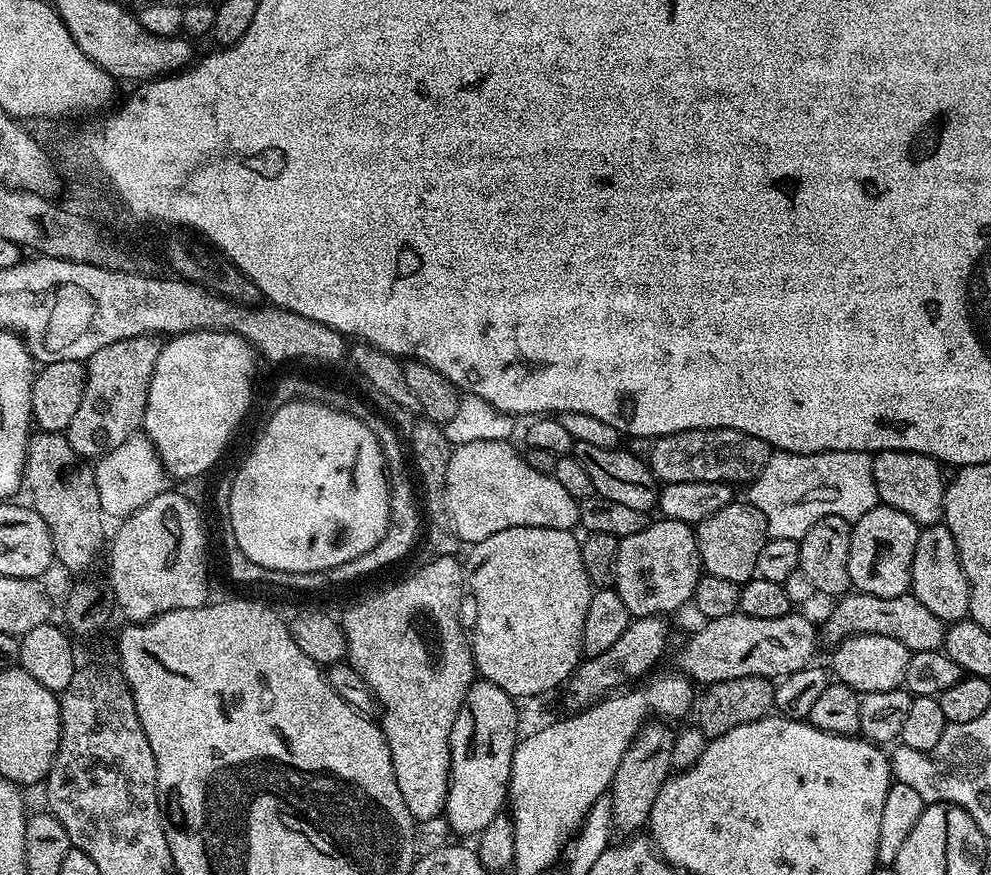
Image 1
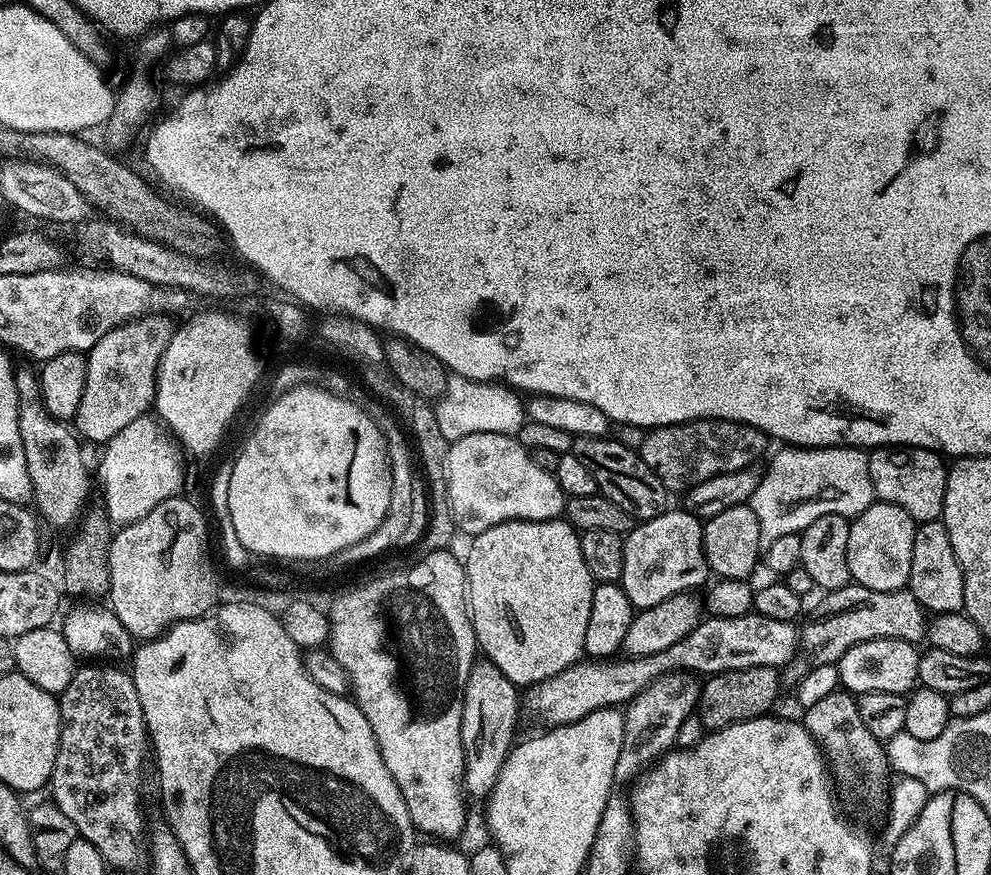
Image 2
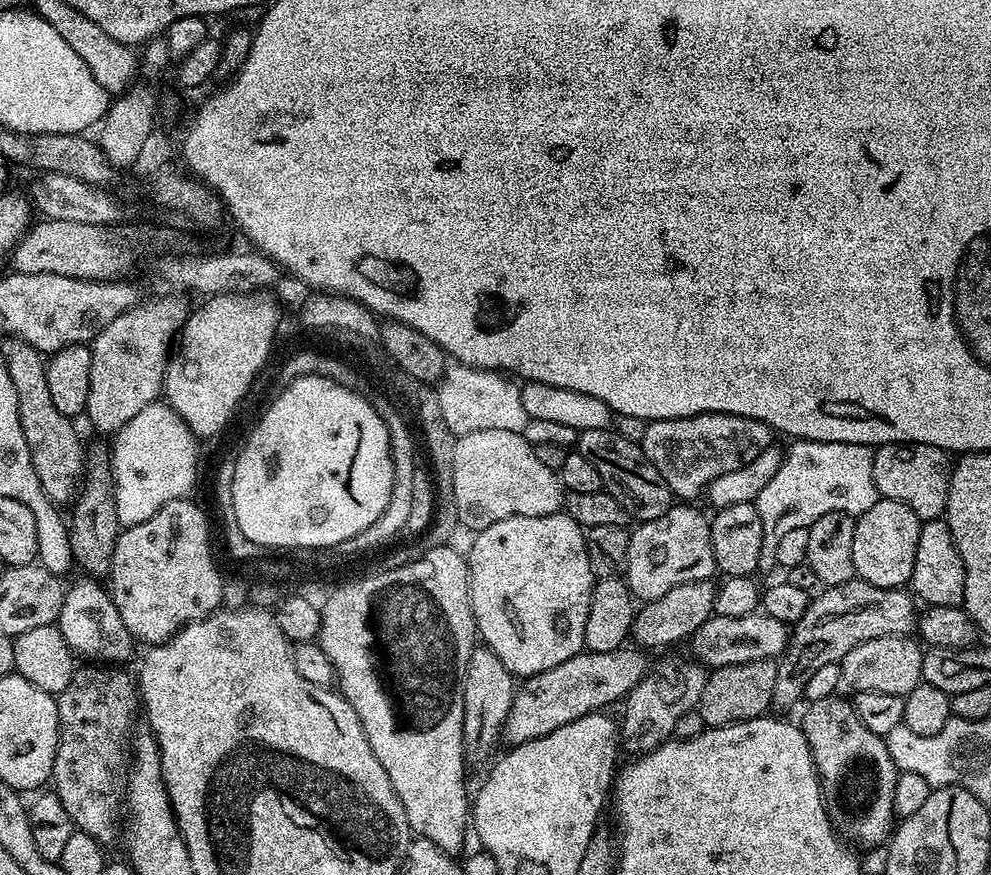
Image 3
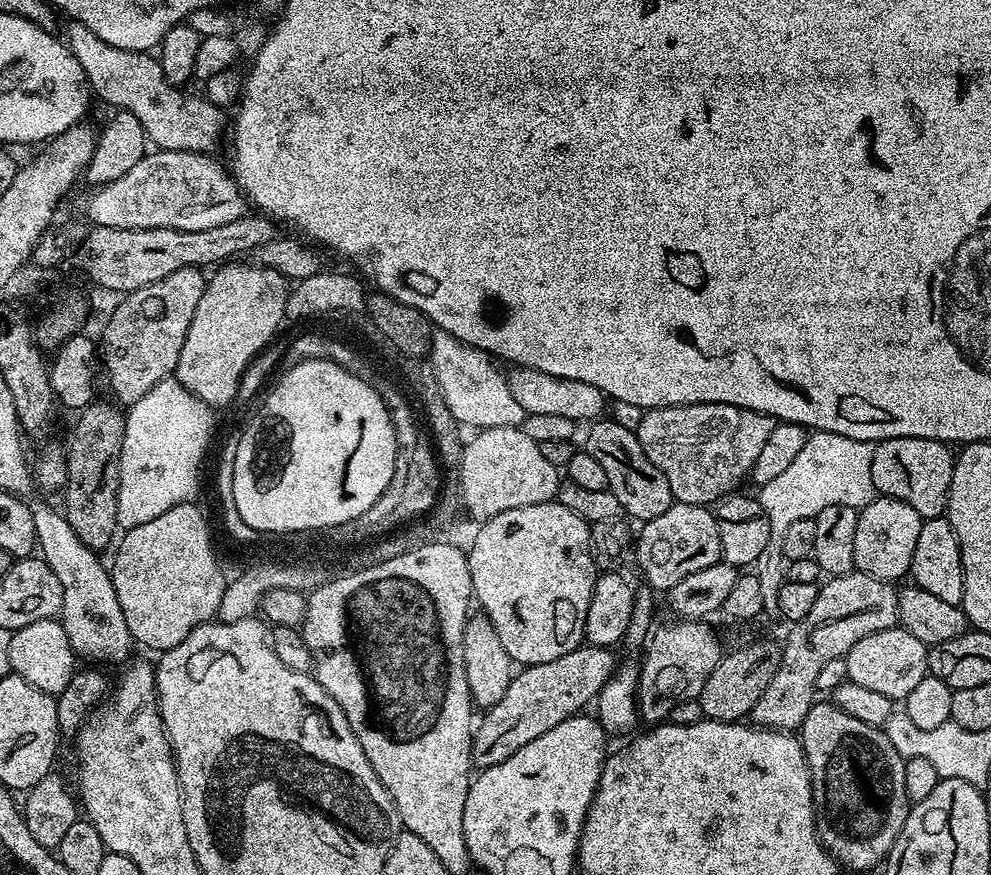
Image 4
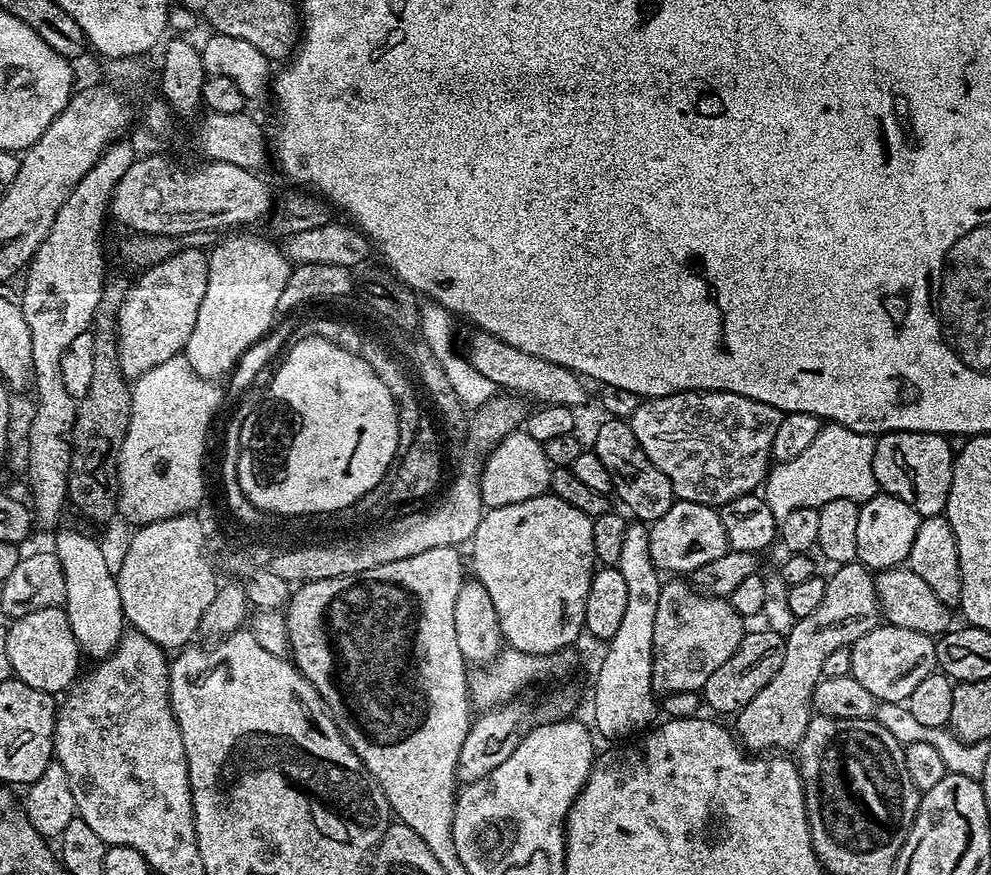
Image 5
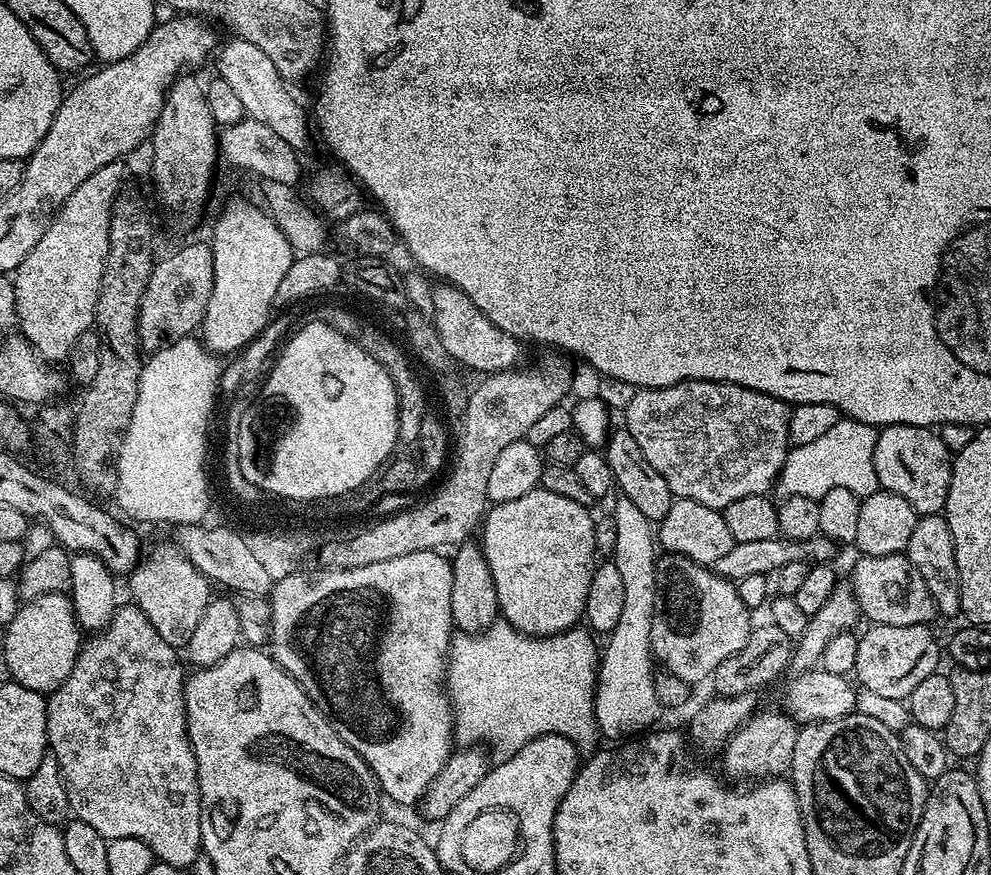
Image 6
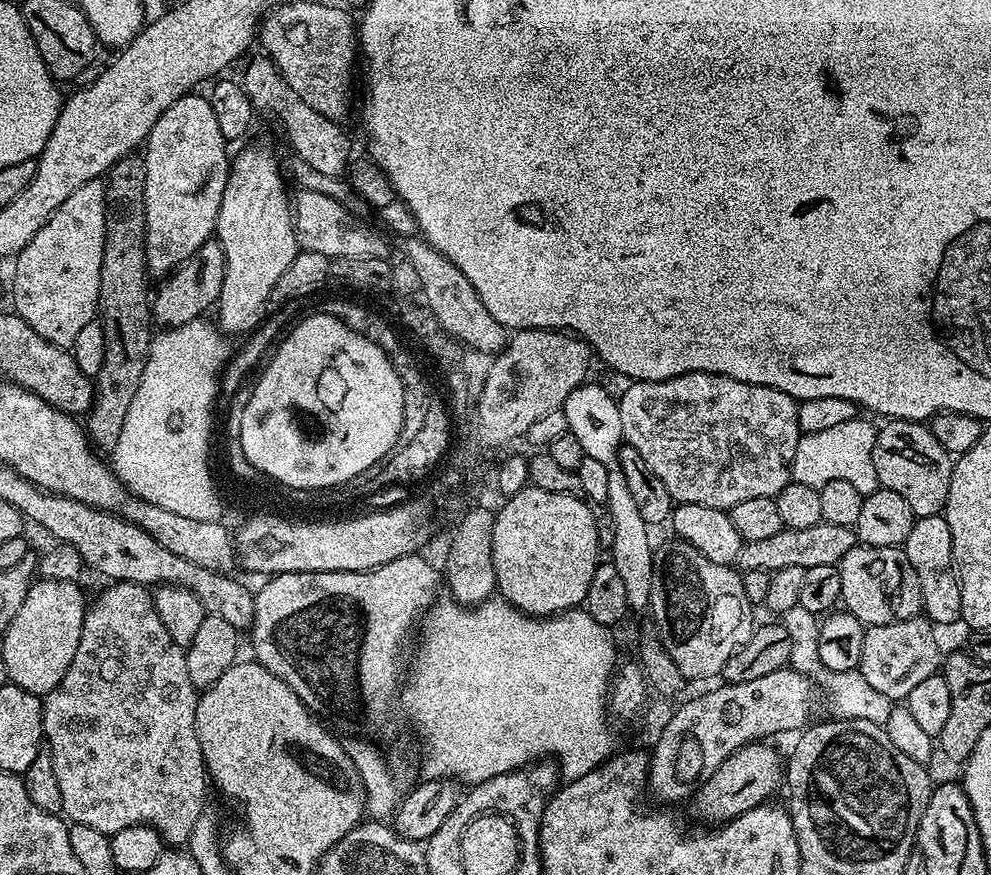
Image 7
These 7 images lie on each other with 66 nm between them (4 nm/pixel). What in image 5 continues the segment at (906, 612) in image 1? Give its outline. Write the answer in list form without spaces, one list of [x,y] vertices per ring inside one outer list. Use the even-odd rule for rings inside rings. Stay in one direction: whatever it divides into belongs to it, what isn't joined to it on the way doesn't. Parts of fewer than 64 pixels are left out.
[[[859,562],[842,564],[826,580],[826,594],[822,602],[806,618],[797,620],[784,636],[784,657],[778,674],[750,698],[741,712],[735,713],[735,735],[741,745],[753,754],[768,754],[773,750],[795,749],[806,734],[806,726],[814,715],[812,691],[824,676],[822,662],[834,650],[848,648],[862,634],[874,630],[881,623],[880,604],[876,600],[876,586],[869,569]]]

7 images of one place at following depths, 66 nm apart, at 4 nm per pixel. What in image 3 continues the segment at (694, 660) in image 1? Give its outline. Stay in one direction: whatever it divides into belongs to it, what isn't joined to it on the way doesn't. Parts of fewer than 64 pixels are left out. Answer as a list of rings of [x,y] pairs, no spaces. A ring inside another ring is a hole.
[[[753,614],[746,618],[722,618],[713,615],[690,637],[691,655],[709,669],[732,666],[742,662],[776,660],[788,647],[789,625],[778,622],[766,614]],[[636,646],[615,648],[609,652],[582,651],[566,662],[558,662],[550,670],[527,677],[512,695],[512,709],[504,723],[503,739],[509,745],[537,740],[558,726],[566,726],[578,718],[597,710],[607,709],[607,704],[623,701],[634,686],[647,674],[650,660]]]

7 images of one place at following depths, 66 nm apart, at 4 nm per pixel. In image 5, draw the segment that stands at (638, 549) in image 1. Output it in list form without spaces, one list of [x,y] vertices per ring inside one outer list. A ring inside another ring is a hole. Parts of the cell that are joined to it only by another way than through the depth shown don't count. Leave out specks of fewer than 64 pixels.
[[[676,500],[662,518],[651,521],[648,536],[653,566],[664,574],[691,574],[730,551],[722,518],[711,504]]]

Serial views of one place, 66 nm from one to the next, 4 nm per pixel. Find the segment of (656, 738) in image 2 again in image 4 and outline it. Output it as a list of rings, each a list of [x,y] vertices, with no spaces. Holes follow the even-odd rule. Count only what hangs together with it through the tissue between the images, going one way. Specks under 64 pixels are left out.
[[[687,618],[673,619],[673,624],[664,624],[651,633],[647,641],[648,657],[638,664],[639,669],[639,719],[660,722],[676,704],[699,697],[706,678],[714,674],[722,649],[714,629],[704,620]]]

